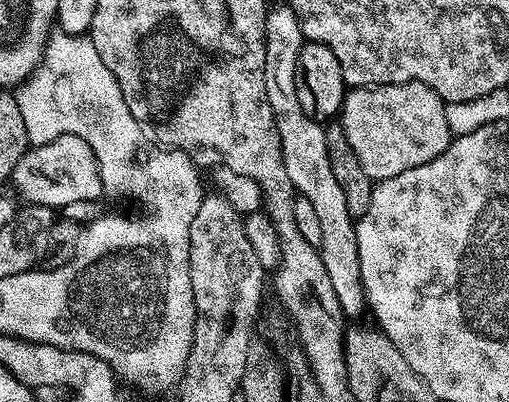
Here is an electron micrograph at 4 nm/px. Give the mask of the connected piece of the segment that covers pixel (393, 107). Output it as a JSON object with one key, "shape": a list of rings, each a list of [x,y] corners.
{"shape":[[[417,81],[350,88],[343,97],[341,122],[345,135],[349,137],[349,145],[353,145],[353,153],[357,153],[357,161],[361,161],[372,181],[397,177],[397,173],[405,173],[405,169],[417,169],[417,165],[425,165],[441,157],[453,138],[449,121],[445,121],[443,98],[429,89],[429,85],[421,85]]]}

